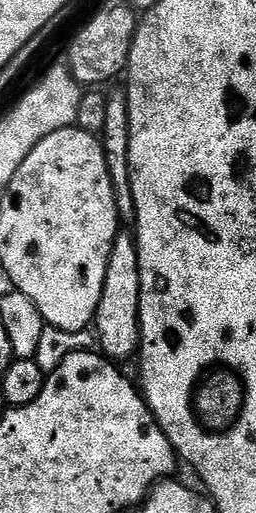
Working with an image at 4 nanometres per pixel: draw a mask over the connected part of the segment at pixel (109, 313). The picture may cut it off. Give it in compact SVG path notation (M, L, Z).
M120 233L115 236L115 244L109 253L109 265L105 269L105 285L101 289L101 301L93 324L97 347L112 361L127 359L139 350L139 306L141 305L141 273L139 272L139 250L135 236Z

